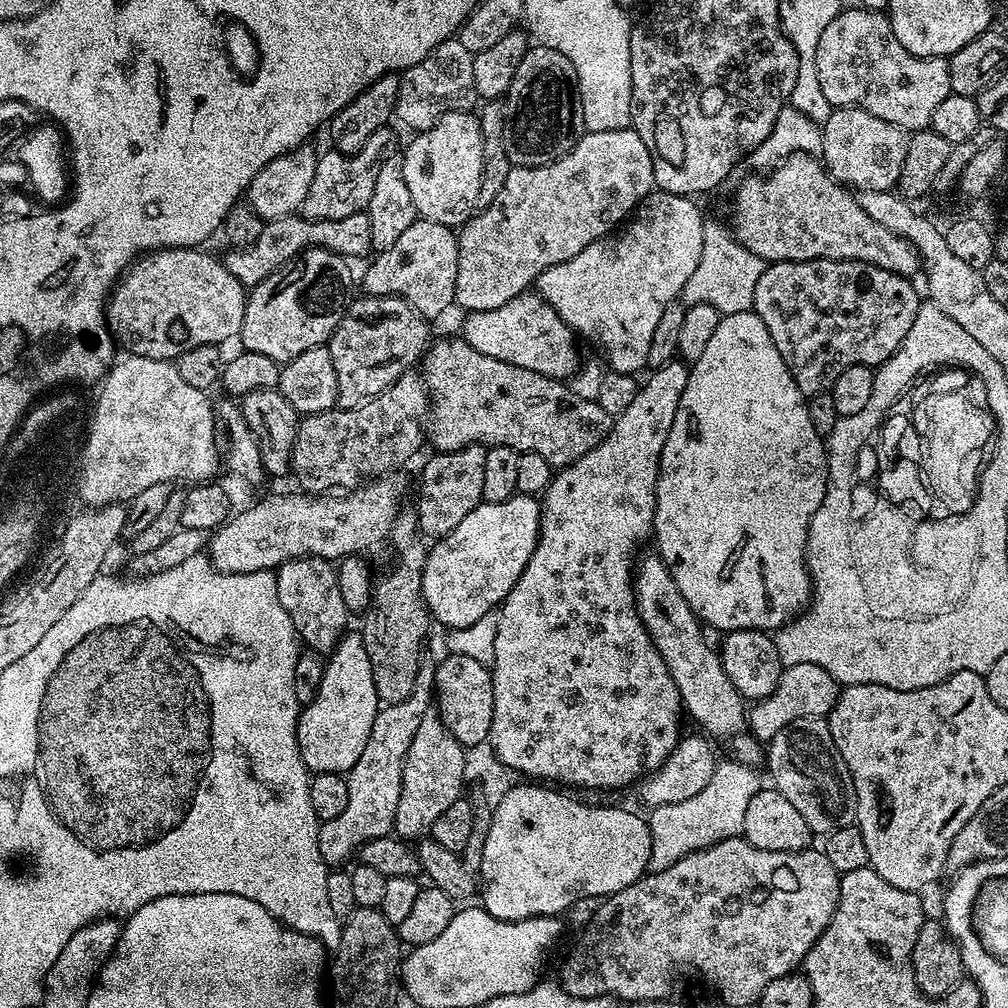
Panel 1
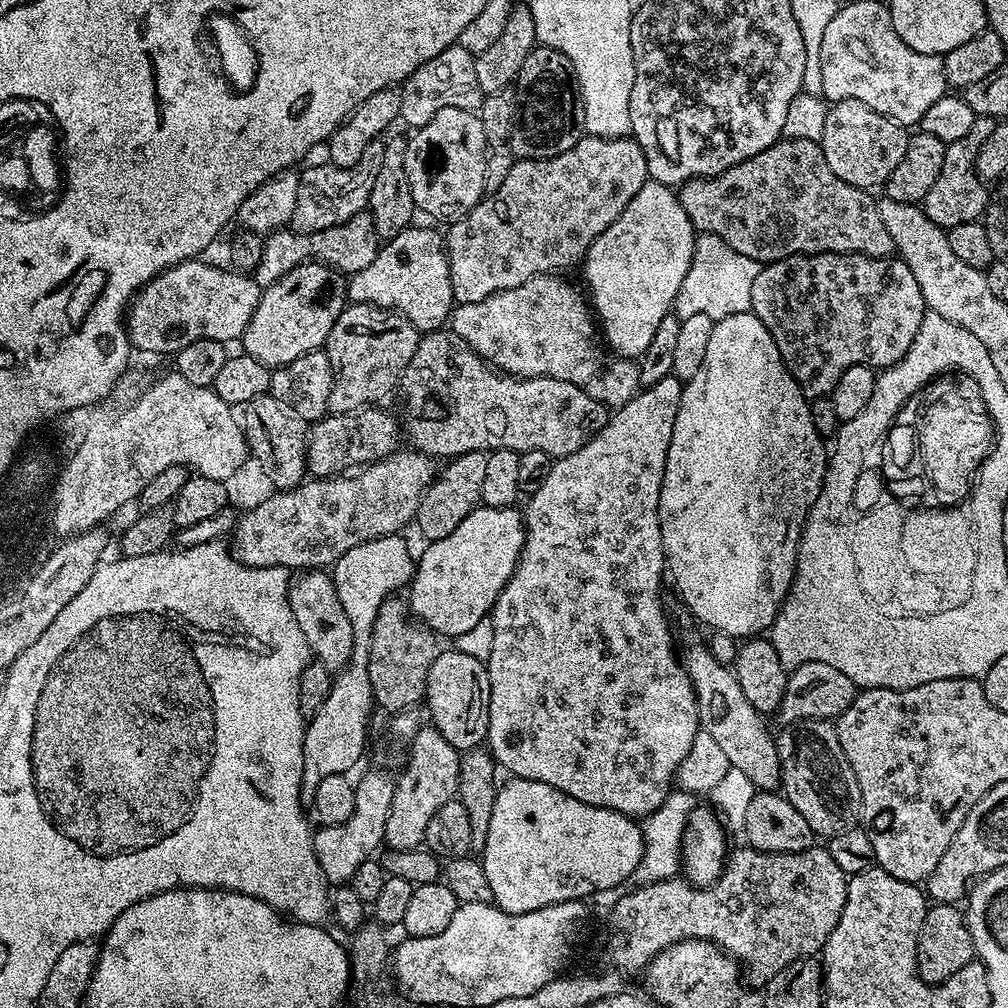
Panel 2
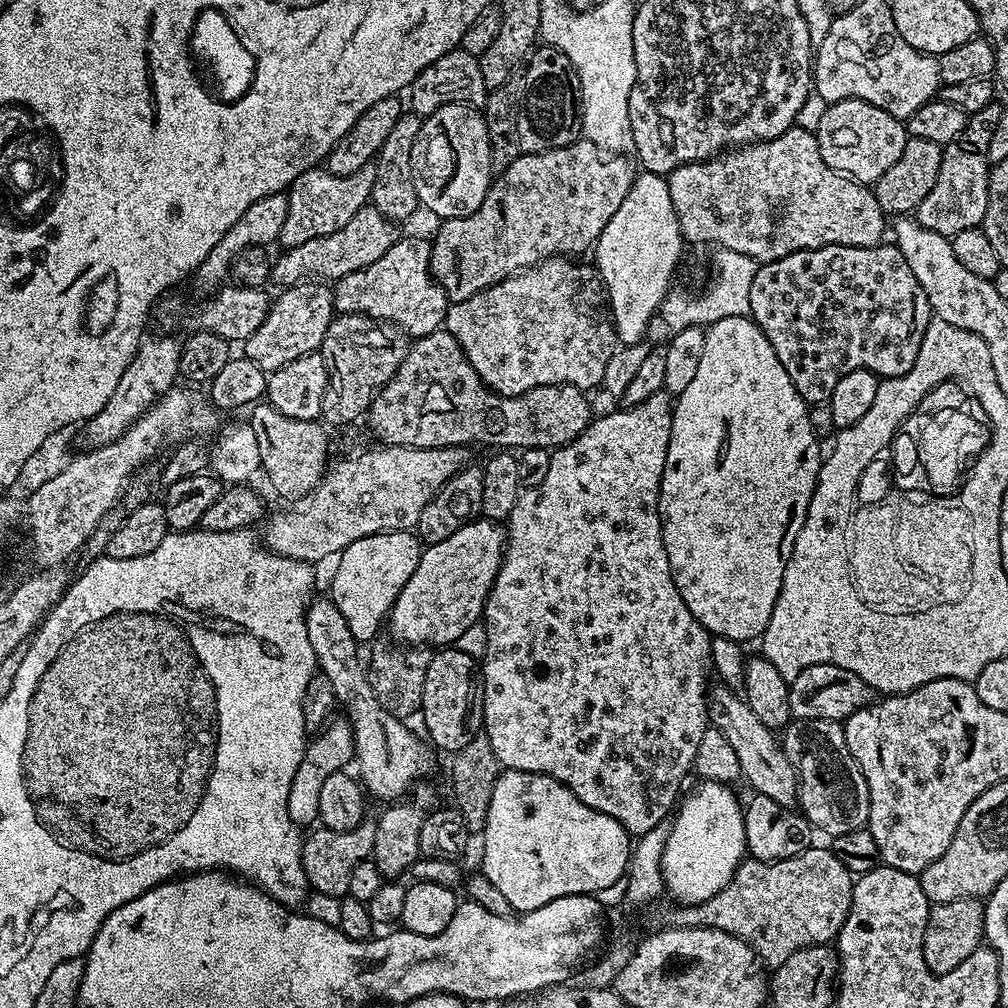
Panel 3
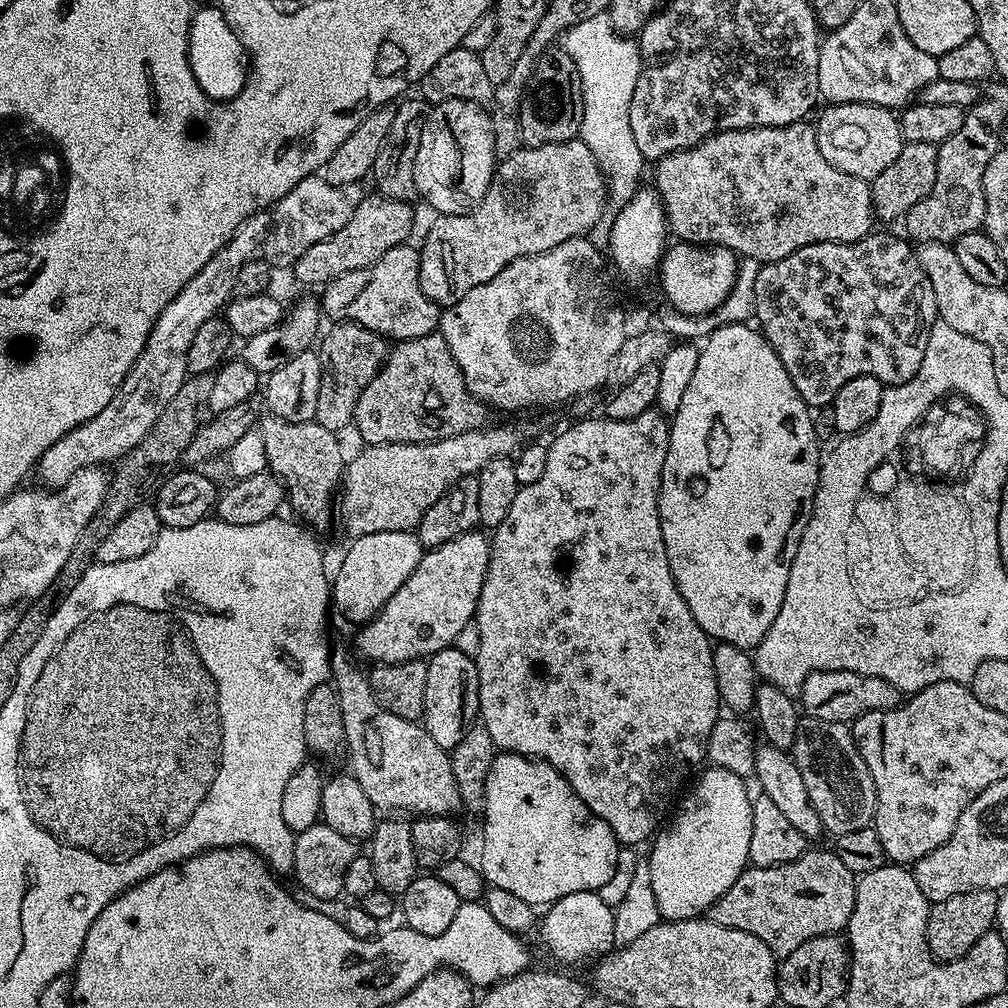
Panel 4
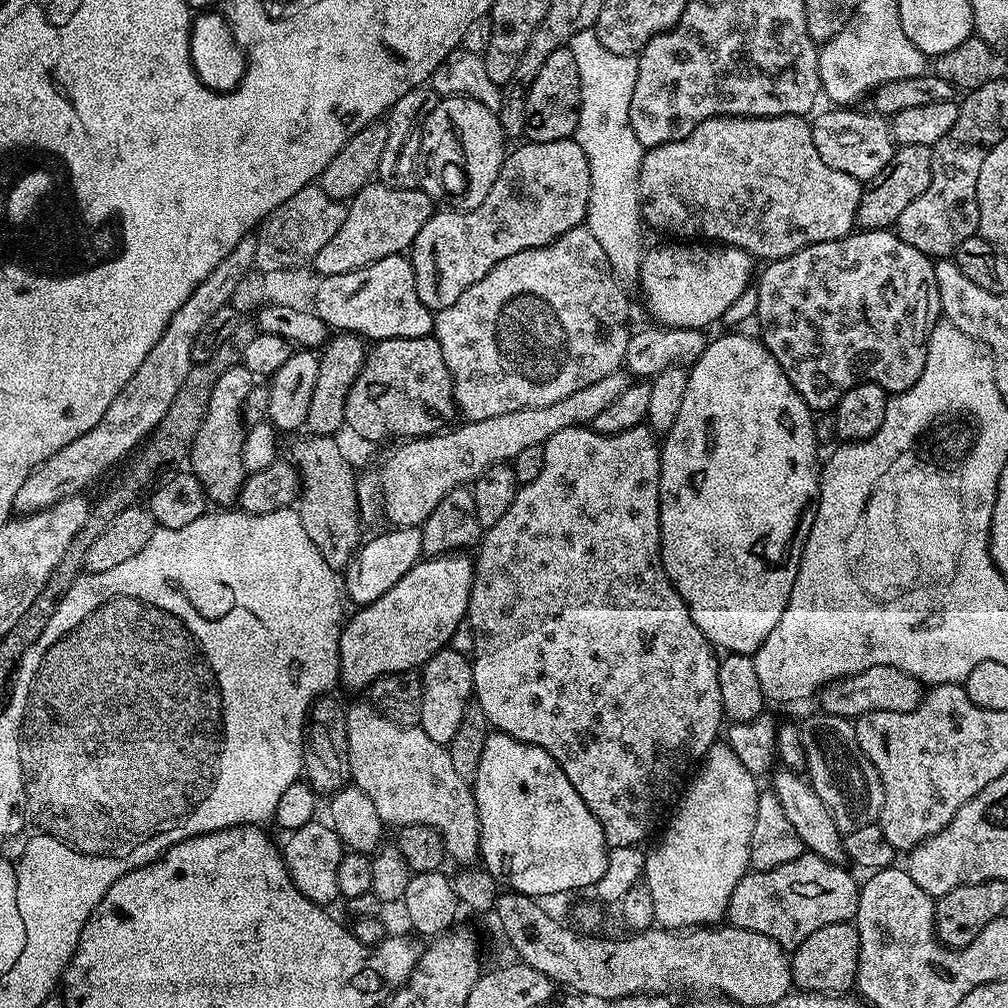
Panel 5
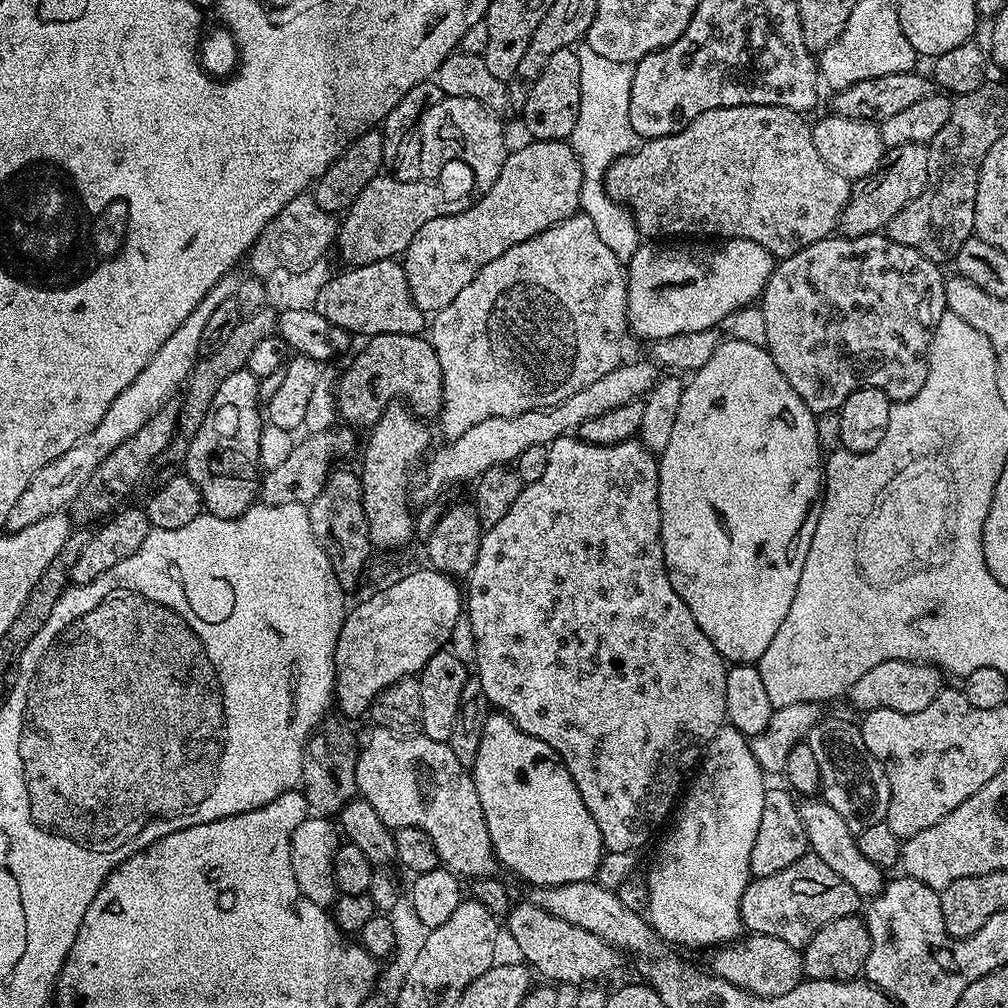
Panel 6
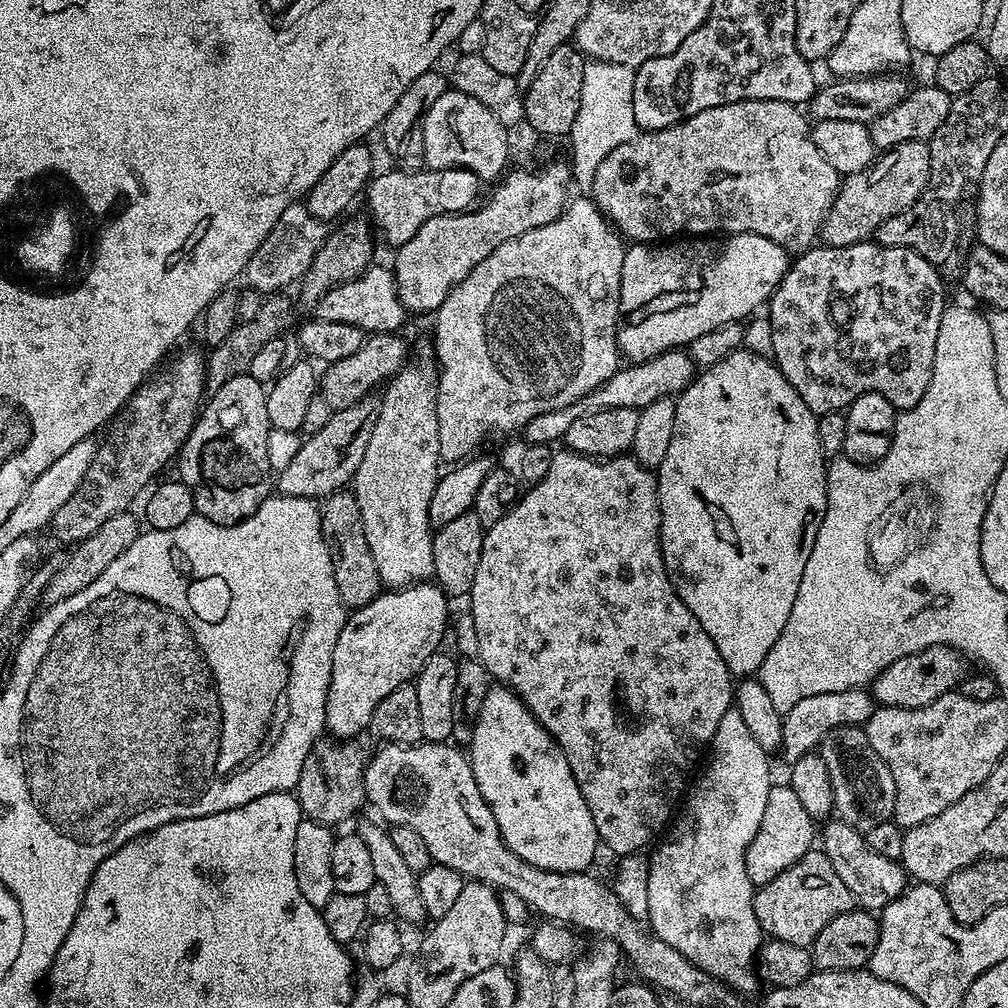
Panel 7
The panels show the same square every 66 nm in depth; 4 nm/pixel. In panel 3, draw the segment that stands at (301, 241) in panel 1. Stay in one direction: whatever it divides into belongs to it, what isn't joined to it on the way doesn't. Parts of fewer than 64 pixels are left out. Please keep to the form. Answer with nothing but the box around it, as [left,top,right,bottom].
[272,206,398,286]

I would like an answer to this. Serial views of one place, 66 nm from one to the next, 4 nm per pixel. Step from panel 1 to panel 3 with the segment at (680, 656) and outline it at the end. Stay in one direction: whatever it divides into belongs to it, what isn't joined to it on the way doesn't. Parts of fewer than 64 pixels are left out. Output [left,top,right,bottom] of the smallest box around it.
[708,686,796,808]

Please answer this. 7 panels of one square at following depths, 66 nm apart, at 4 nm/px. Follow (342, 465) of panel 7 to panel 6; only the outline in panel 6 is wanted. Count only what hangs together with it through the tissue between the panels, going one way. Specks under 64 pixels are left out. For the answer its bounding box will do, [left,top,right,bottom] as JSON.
[258,426,356,506]

